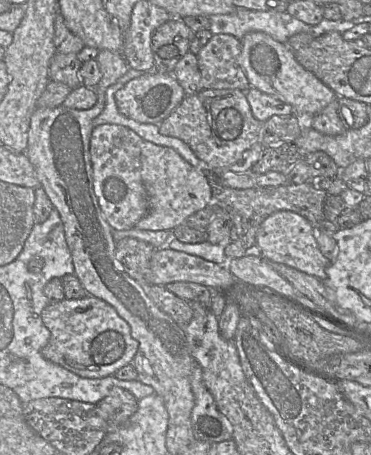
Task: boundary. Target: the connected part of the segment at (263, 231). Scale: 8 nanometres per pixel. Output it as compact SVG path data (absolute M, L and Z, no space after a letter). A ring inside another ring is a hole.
M277 211L260 224L256 234L256 247L265 259L290 266L324 281L329 261L320 251L312 230L313 224L303 216L292 211Z

